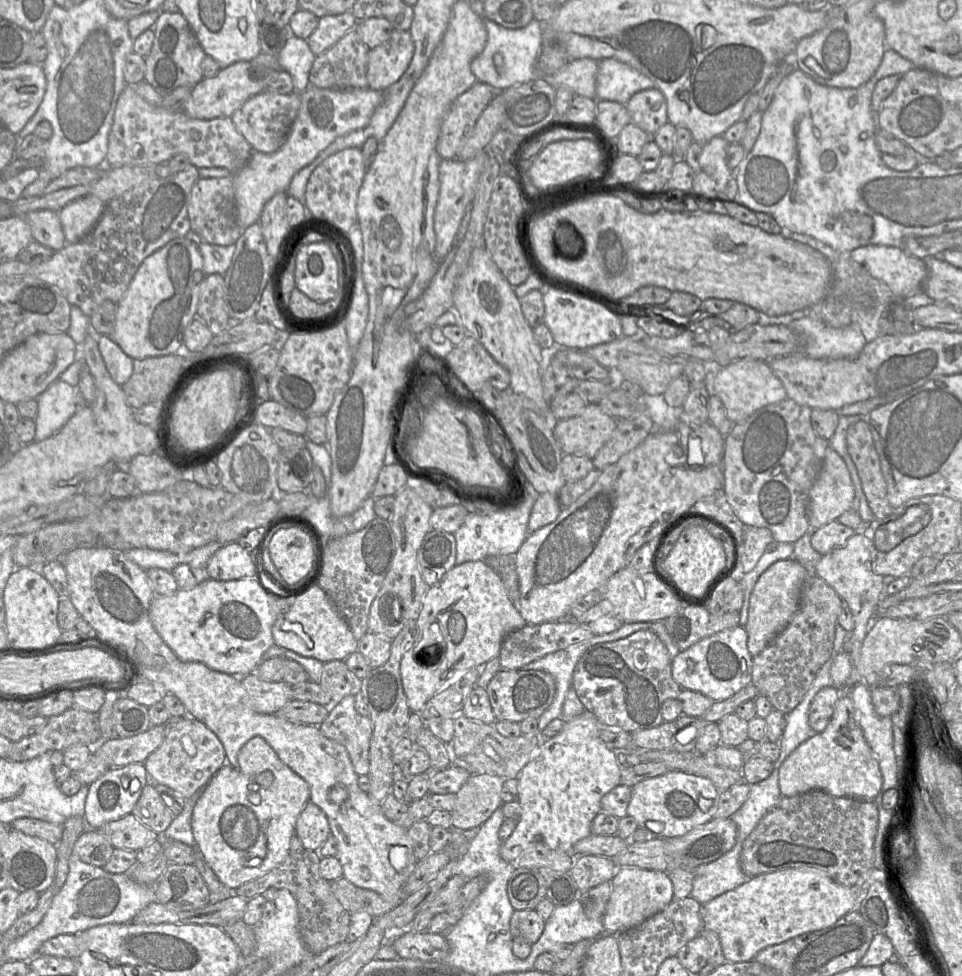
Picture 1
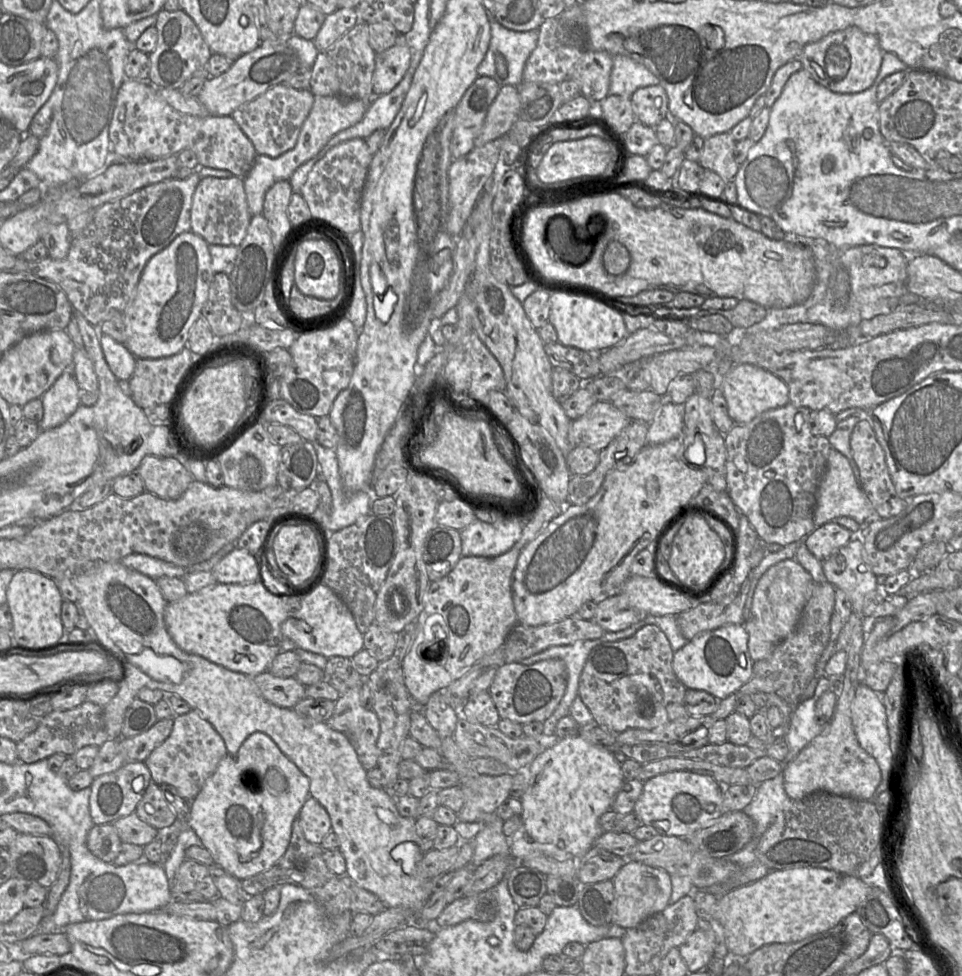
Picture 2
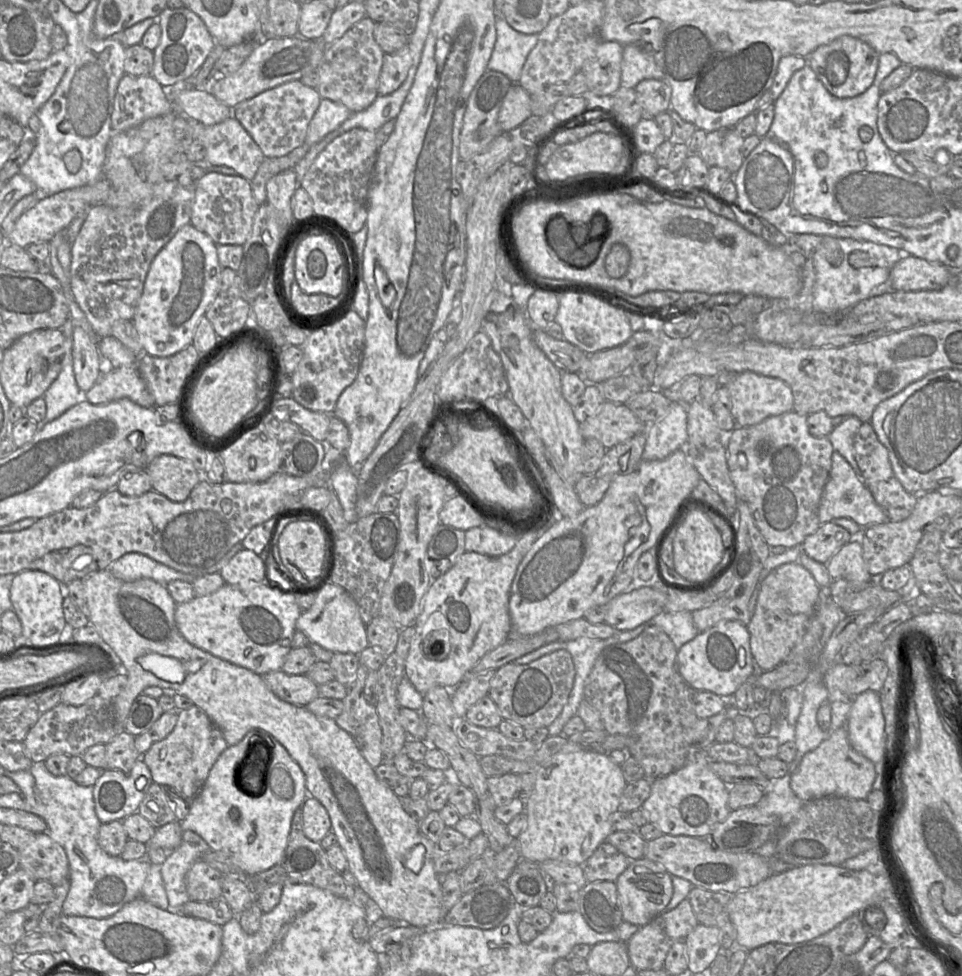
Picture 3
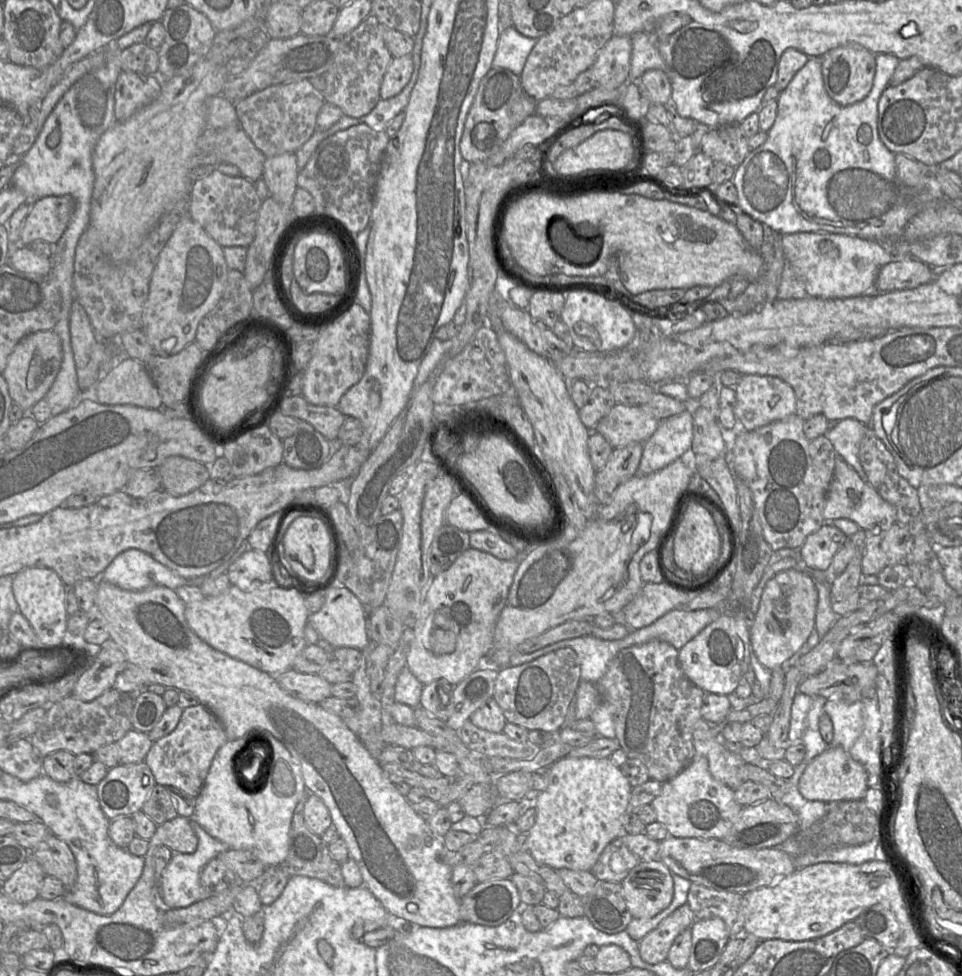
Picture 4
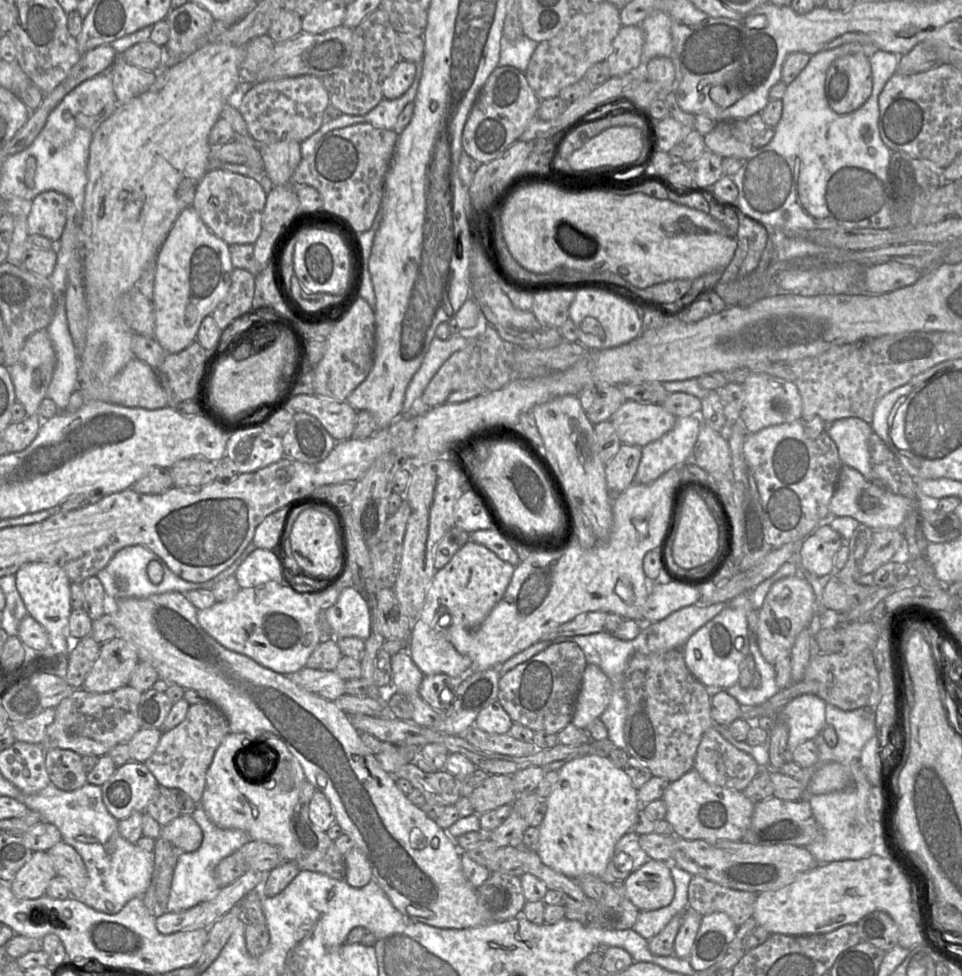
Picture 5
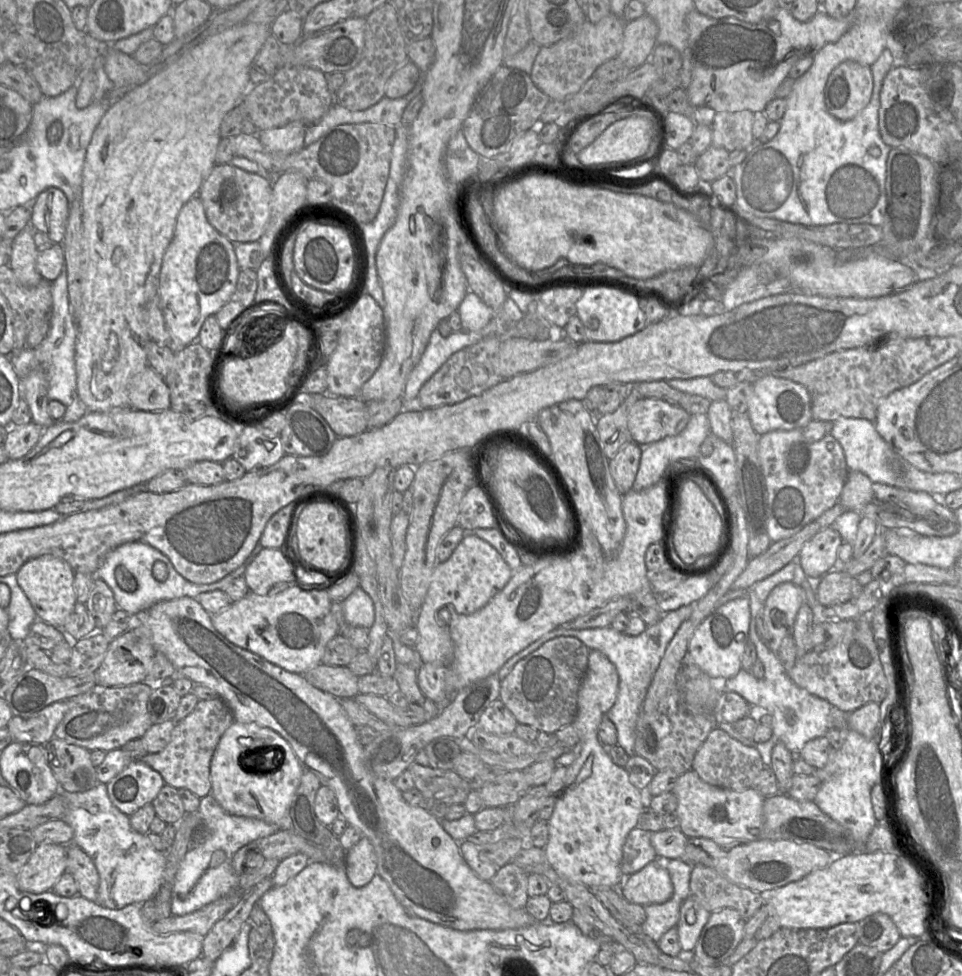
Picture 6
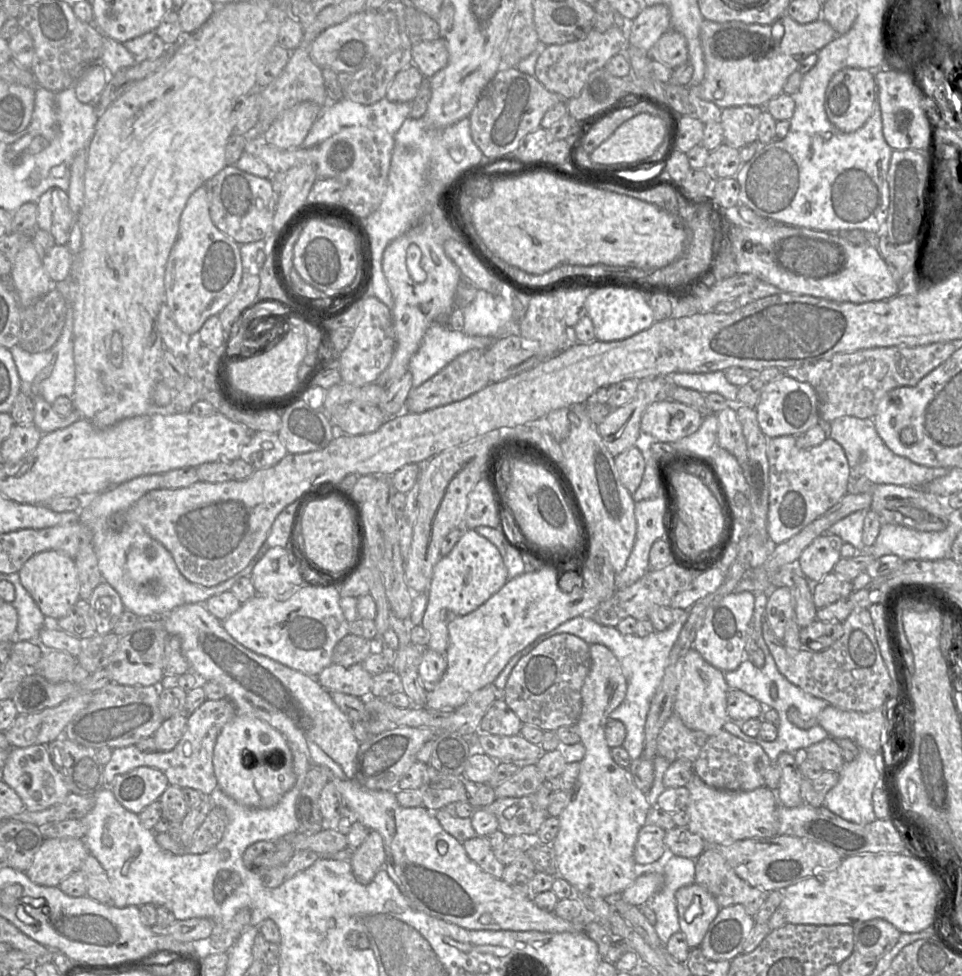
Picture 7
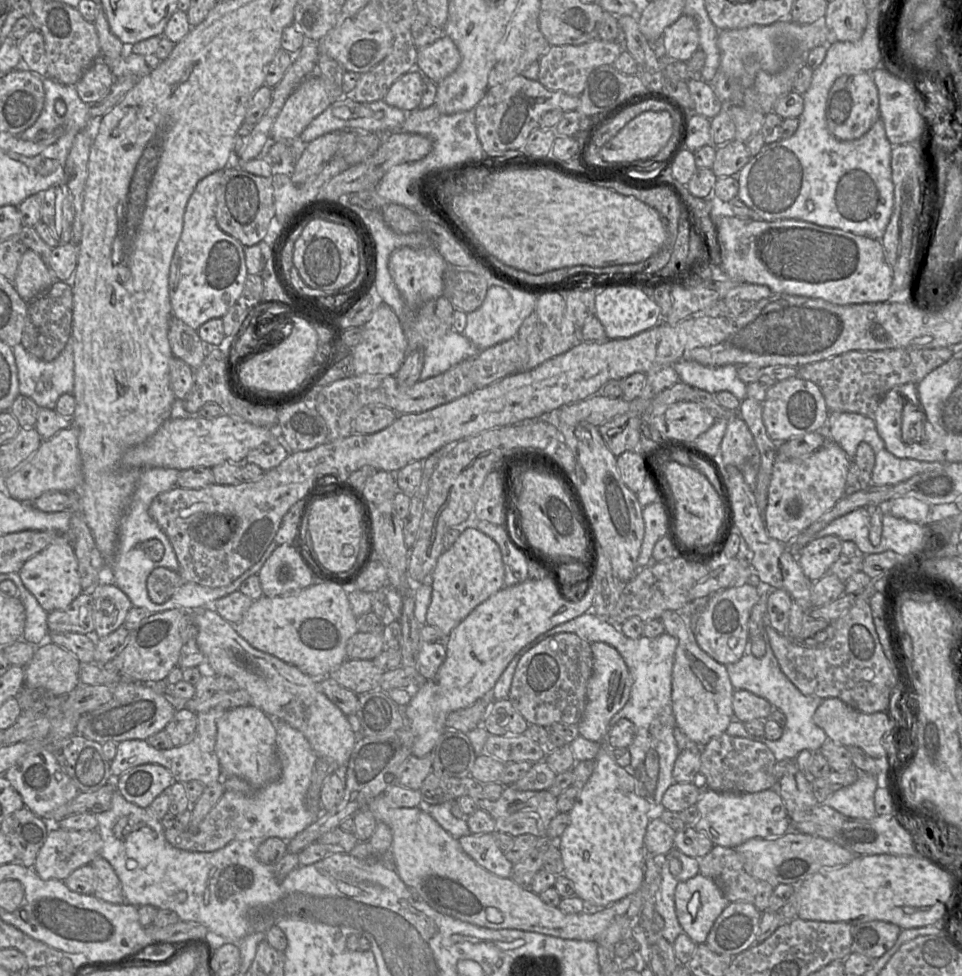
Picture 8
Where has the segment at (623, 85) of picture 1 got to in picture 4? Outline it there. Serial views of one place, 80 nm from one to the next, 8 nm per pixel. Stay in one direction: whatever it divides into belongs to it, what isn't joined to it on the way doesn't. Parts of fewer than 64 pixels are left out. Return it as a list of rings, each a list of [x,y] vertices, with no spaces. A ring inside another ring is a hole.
[[[637,32],[630,36],[632,53],[629,81],[637,81],[650,69],[665,71],[665,61],[655,45],[655,36],[646,32]]]

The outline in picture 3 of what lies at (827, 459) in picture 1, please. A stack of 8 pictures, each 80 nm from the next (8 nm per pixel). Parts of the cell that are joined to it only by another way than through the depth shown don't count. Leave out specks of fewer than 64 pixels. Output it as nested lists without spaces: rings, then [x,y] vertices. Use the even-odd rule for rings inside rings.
[[[835,450],[832,453],[831,470],[823,489],[818,517],[820,524],[835,518],[850,518],[861,527],[870,527],[888,521],[886,513],[876,503],[871,491],[858,479],[849,462]]]

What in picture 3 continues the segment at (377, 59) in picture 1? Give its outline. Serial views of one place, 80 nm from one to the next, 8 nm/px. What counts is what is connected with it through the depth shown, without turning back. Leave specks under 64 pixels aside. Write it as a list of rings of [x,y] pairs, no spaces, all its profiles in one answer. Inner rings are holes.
[[[408,45],[392,54],[385,54],[378,79],[378,95],[386,96],[396,91],[405,81],[412,65]]]

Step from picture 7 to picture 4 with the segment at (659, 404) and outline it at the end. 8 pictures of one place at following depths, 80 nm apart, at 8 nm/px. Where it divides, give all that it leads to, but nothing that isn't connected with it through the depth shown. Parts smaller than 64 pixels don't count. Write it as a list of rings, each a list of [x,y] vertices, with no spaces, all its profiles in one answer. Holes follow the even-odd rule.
[[[616,404],[593,431],[600,433],[613,447],[644,443],[656,431],[659,420],[641,407]]]

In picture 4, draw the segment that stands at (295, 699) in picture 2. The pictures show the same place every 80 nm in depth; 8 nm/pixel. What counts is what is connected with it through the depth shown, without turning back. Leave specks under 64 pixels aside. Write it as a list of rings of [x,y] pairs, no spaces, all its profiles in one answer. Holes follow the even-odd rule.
[[[293,668],[276,675],[281,688],[290,695],[311,703],[319,703],[331,696],[328,681],[317,673],[302,673]]]

